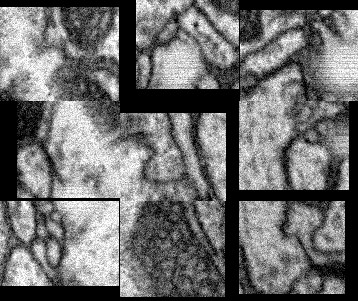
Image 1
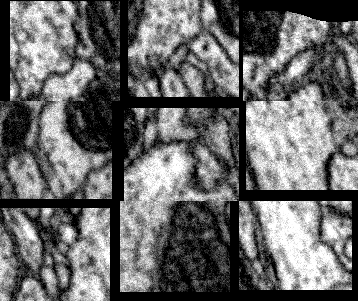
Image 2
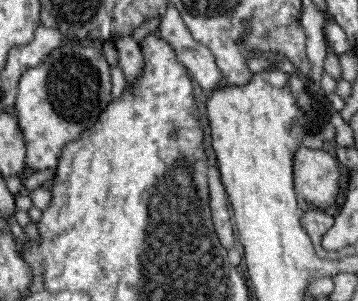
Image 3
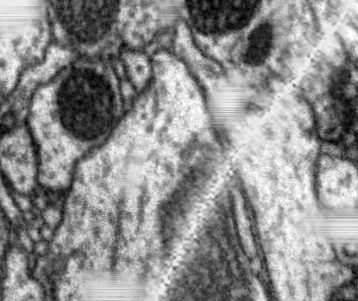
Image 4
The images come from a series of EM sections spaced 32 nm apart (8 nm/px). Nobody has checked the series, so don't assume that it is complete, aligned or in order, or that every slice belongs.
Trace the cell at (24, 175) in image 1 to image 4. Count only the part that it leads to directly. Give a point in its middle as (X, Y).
(15, 151)

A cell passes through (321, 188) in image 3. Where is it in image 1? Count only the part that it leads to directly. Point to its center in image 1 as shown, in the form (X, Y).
(309, 165)

